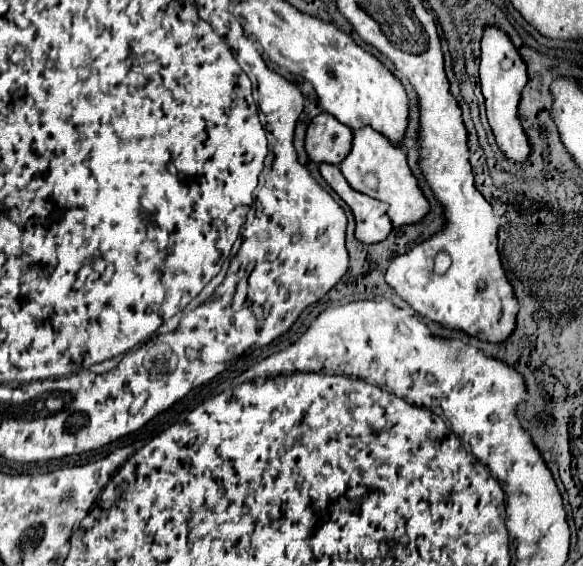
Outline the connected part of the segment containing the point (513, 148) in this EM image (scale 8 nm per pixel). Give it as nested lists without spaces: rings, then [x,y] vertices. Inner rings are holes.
[[[486,26],[484,34],[482,34],[482,42],[480,42],[480,86],[482,86],[482,94],[486,98],[486,112],[488,112],[488,122],[490,128],[494,132],[496,144],[502,150],[504,158],[512,164],[524,164],[530,154],[532,154],[532,144],[528,134],[522,128],[522,122],[518,118],[518,104],[520,104],[520,94],[522,88],[528,82],[528,68],[526,62],[520,58],[520,54],[516,52],[514,44],[510,42],[508,34],[504,30],[500,30],[498,26]],[[504,58],[512,58],[514,66],[504,70],[502,68],[502,60]]]

